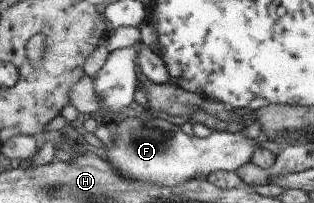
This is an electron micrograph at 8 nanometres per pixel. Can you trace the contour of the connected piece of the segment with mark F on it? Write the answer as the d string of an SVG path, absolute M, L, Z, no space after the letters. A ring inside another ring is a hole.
M144 113L140 118L125 118L111 125L115 146L108 149L106 156L121 175L133 181L148 181L159 185L174 186L196 177L206 177L214 171L237 171L253 160L260 141L275 139L266 135L248 138L241 129L231 128L208 137L190 138L179 127L180 122L167 115Z

